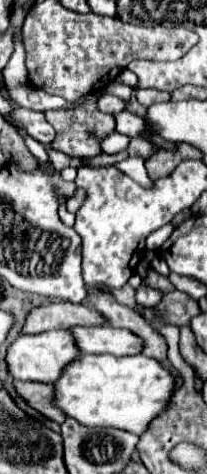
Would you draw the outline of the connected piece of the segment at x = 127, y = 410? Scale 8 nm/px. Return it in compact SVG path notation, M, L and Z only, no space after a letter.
M81 354L65 376L57 380L55 404L79 424L89 428L119 428L141 436L151 420L155 420L171 402L175 390L175 376L157 360L143 354L111 356L111 354Z

